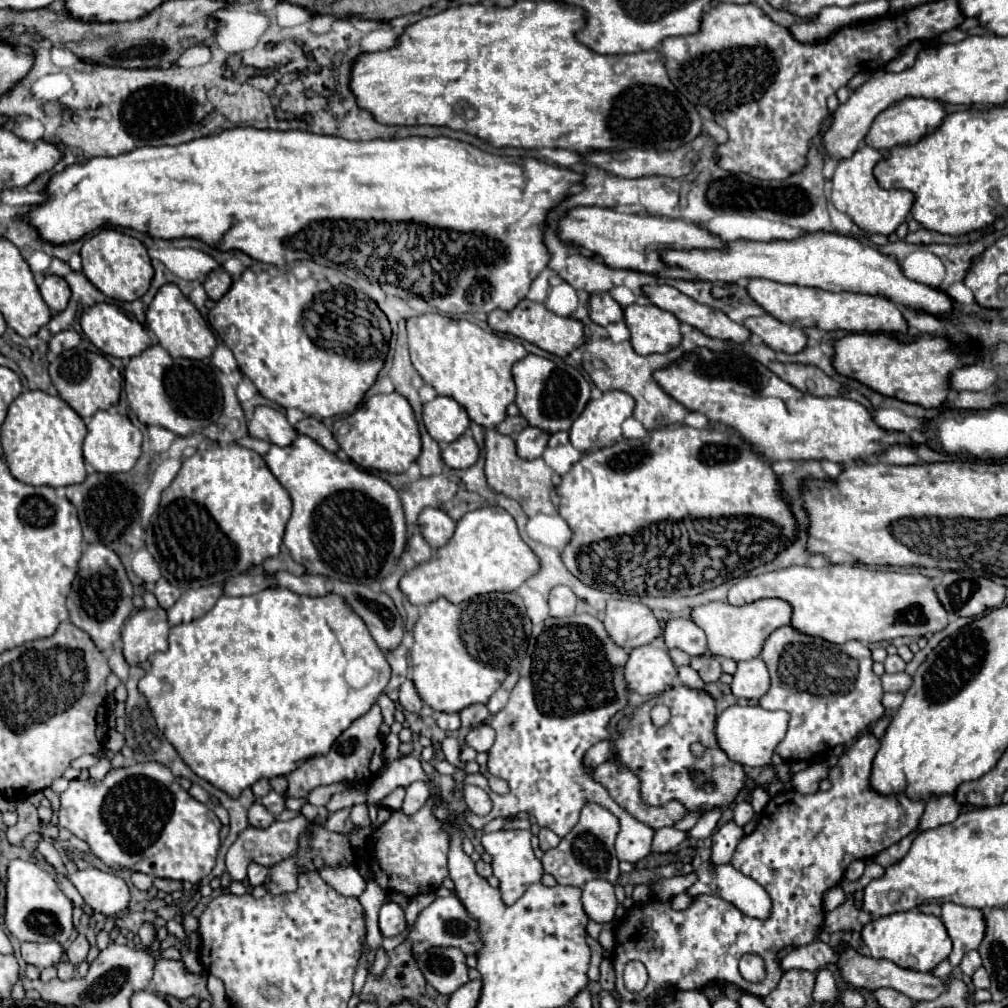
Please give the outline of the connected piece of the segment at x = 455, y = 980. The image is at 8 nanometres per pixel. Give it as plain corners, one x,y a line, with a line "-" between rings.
433,947
415,955
415,961
427,983
443,995
451,995
469,981
465,953
457,947

